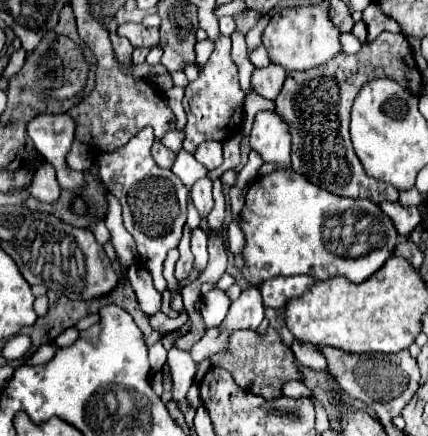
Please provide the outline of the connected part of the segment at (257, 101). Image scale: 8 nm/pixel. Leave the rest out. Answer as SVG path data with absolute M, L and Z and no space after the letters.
M255 91L247 94L243 109L244 122L242 124L242 132L244 132L244 134L250 134L257 112L263 110L274 110L274 108L274 101L263 98Z

